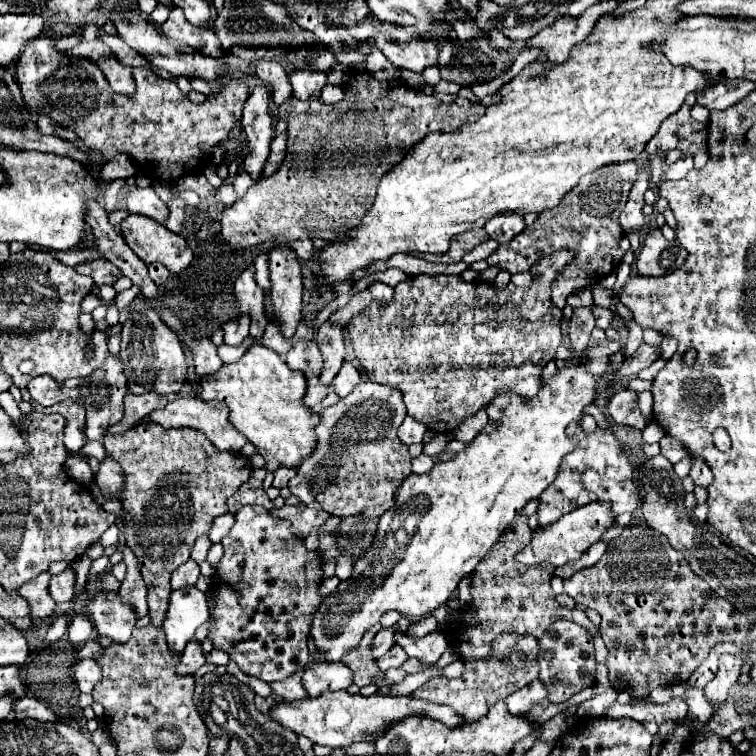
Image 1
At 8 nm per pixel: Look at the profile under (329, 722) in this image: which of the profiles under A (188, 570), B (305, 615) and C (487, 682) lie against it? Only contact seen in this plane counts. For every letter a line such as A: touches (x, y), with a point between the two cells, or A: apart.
A: apart
B: apart
C: touches (440, 704)

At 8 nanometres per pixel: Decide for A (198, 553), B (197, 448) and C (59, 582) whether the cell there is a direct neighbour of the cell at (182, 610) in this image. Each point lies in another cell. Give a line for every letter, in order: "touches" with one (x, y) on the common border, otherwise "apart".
A: apart
B: touches (167, 608)
C: apart

